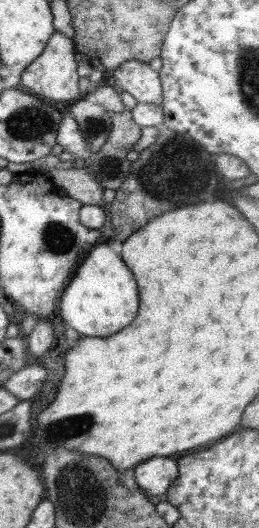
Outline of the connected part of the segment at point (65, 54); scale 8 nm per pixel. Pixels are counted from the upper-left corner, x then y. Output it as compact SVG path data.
M53 31L41 54L37 55L37 58L34 58L33 62L30 62L29 66L25 68L25 72L21 75L19 89L37 95L53 105L66 100L67 102L80 100L84 95L79 90L80 77L77 75L75 54L74 42L61 32Z

